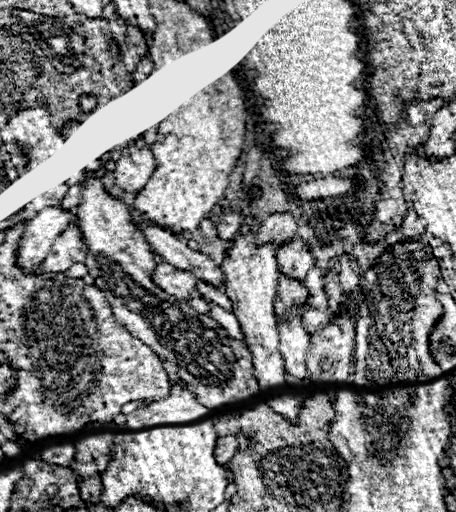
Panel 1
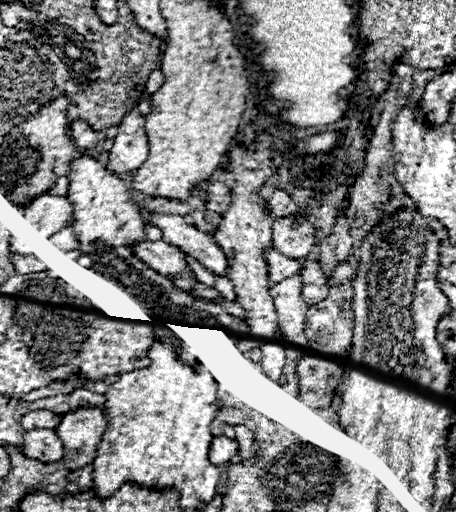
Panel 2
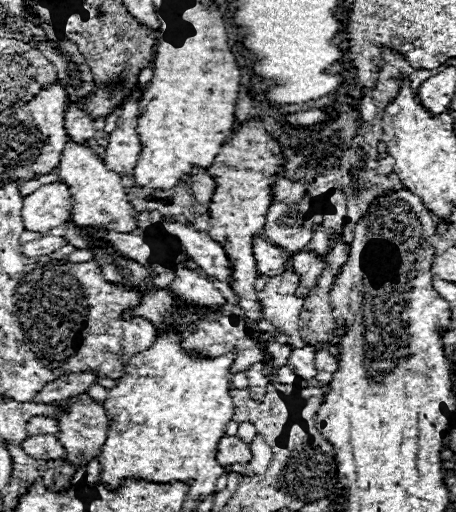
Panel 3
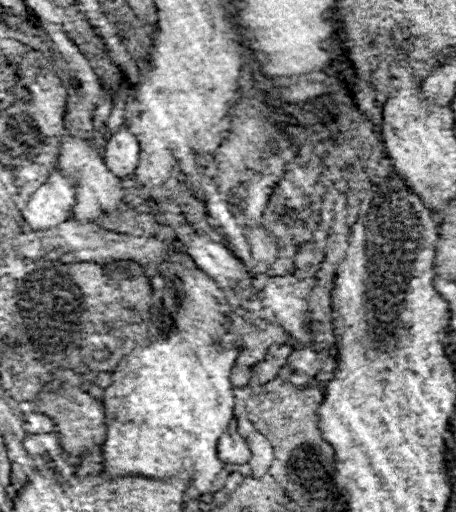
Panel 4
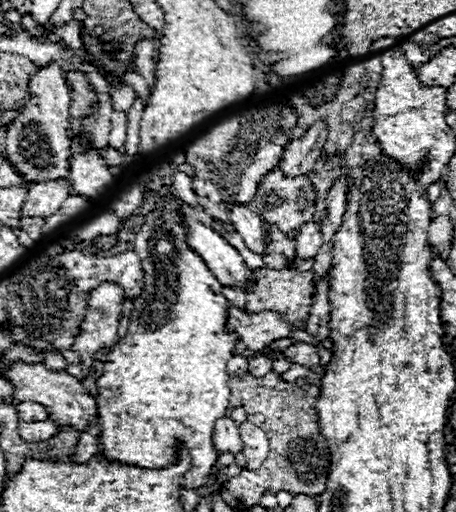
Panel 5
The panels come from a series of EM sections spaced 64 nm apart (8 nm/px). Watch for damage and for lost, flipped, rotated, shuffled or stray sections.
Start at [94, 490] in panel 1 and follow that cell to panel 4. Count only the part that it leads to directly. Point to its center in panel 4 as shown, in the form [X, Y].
[93, 463]

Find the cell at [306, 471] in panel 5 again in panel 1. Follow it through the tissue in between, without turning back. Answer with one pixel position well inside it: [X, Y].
[295, 468]

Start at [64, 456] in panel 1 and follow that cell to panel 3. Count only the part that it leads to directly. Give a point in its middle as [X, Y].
[39, 447]

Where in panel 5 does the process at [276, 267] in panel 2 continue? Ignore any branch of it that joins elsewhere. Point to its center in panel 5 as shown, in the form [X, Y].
[248, 225]

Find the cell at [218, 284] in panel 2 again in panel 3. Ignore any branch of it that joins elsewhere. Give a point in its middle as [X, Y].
[226, 291]

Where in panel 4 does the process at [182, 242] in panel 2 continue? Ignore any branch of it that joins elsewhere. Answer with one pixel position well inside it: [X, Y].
[226, 270]

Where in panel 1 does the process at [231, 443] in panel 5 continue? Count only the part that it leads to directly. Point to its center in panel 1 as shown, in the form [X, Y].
[227, 448]

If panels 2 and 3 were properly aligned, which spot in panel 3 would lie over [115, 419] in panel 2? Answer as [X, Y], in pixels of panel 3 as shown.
[120, 424]

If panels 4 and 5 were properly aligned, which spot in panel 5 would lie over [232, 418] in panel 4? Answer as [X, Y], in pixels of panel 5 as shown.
[228, 410]

